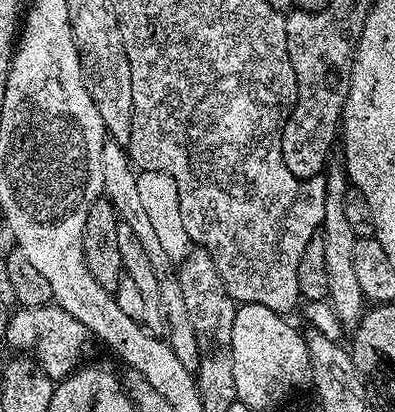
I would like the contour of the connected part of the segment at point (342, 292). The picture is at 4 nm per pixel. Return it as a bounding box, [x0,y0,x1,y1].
[319,164,367,327]

